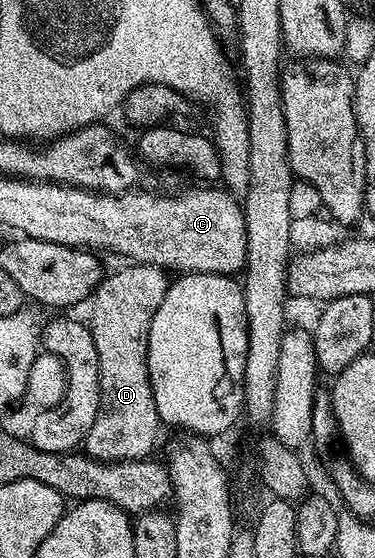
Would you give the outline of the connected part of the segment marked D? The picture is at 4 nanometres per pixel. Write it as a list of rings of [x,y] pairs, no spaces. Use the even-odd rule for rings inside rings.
[[[127,264],[124,270],[108,273],[95,287],[90,299],[91,318],[89,325],[93,336],[93,345],[97,348],[97,368],[99,369],[99,407],[97,420],[93,420],[93,428],[89,428],[82,449],[88,458],[97,458],[100,462],[126,460],[129,458],[146,458],[152,453],[155,441],[159,438],[161,423],[157,404],[153,400],[153,388],[149,380],[147,353],[149,352],[149,328],[153,324],[153,316],[157,316],[157,308],[161,308],[161,300],[165,300],[165,292],[169,285],[168,271],[159,266],[141,266]]]

